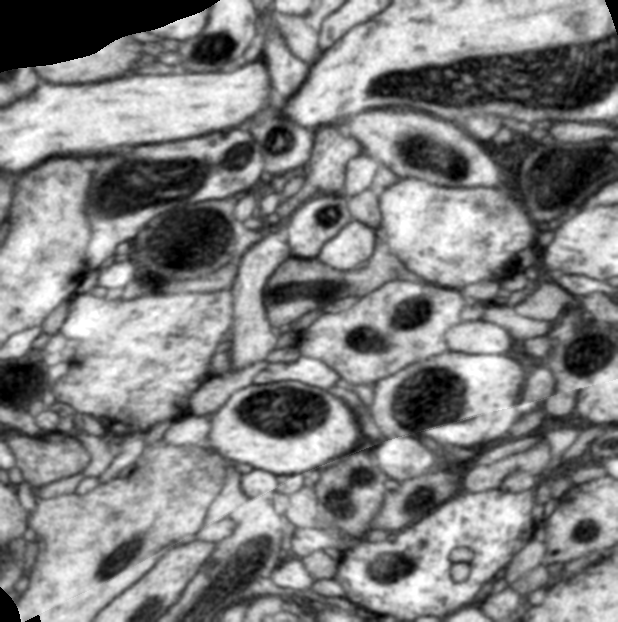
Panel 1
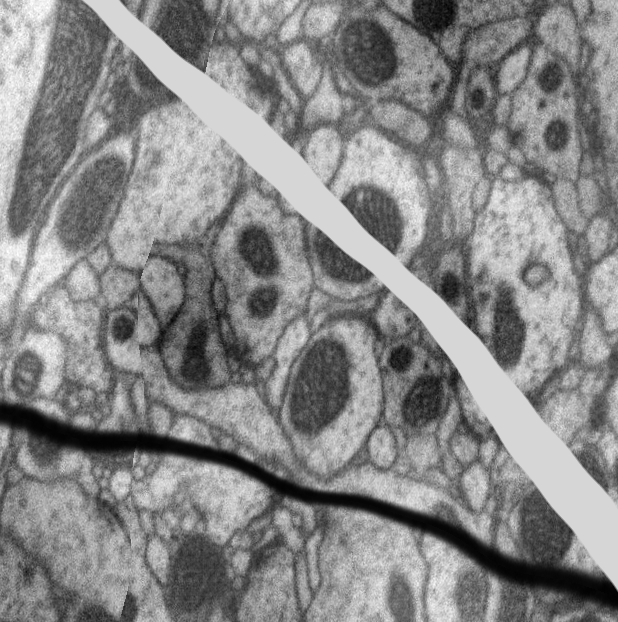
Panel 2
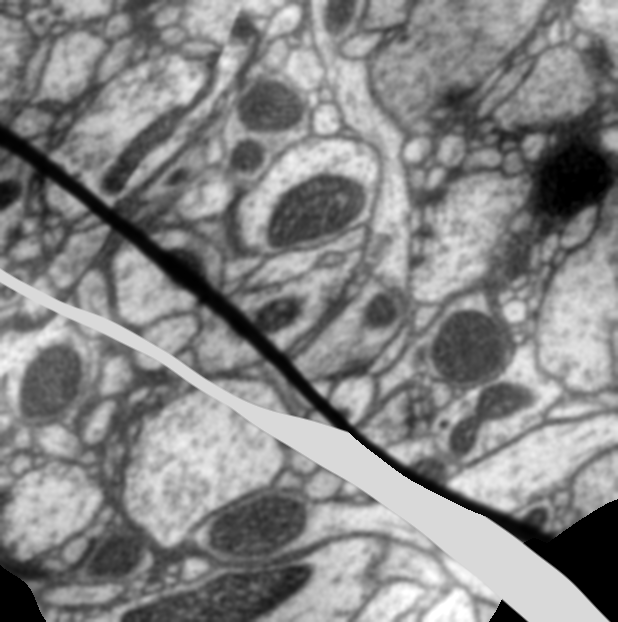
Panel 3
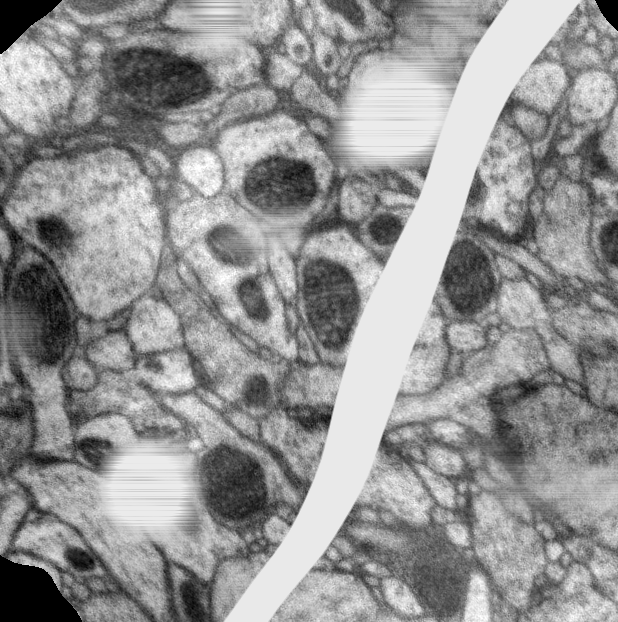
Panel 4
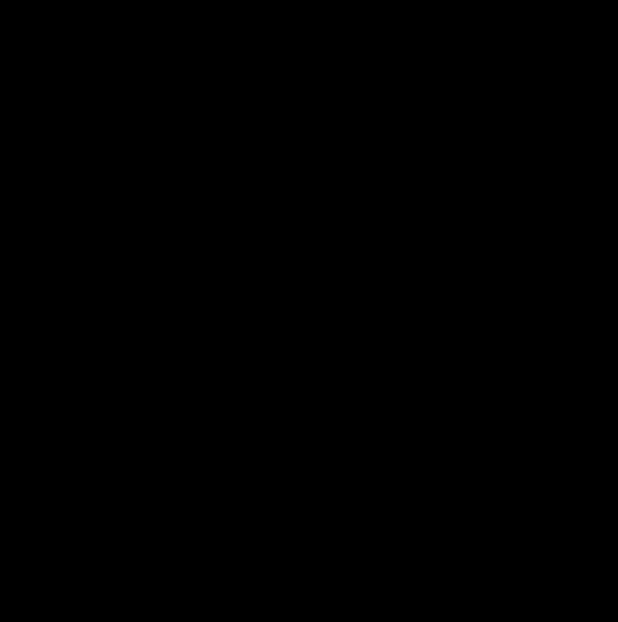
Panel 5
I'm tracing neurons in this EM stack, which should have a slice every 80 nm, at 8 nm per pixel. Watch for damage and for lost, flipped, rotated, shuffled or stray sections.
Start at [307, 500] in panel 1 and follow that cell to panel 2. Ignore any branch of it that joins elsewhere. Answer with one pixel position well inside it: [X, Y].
[422, 451]

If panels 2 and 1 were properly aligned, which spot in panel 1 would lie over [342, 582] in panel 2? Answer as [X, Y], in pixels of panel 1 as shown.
[97, 516]

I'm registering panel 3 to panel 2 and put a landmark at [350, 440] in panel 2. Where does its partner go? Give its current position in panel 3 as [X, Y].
[344, 151]

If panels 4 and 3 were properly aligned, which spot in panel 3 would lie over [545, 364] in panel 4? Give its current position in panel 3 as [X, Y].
[358, 62]

